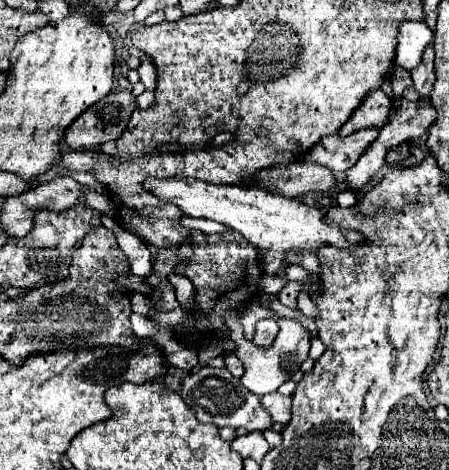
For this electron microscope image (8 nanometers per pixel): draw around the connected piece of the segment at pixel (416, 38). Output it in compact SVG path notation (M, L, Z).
M405 21L399 29L397 57L395 63L407 71L421 65L421 55L425 47L433 41L433 29L421 21Z

